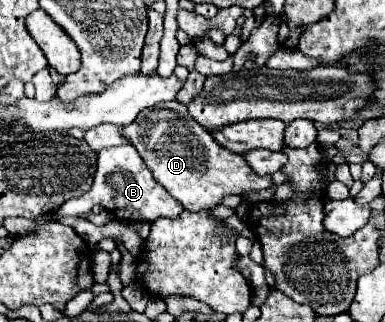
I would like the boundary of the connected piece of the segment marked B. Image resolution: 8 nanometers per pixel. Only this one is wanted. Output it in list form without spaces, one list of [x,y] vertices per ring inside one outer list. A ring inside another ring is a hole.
[[[128,143],[128,145],[118,145],[118,147],[108,147],[98,153],[98,169],[94,177],[94,185],[86,195],[80,195],[78,199],[66,201],[56,215],[66,217],[74,215],[80,217],[82,213],[88,213],[92,205],[102,205],[106,211],[114,213],[116,219],[122,221],[148,221],[152,223],[158,217],[178,217],[182,213],[182,205],[170,197],[170,193],[152,177],[152,171],[144,165],[140,159],[138,151]]]

